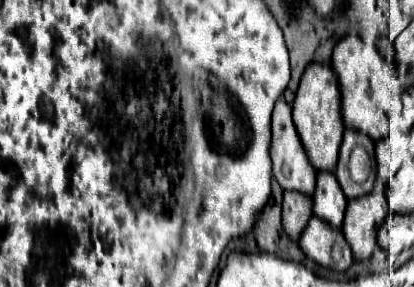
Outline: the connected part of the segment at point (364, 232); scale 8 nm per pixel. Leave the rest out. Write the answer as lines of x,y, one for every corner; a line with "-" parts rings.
370,192
368,196
358,196
356,200
348,202
342,228
352,246
354,260
370,258
378,246
378,230
384,226
388,216
388,202
386,194
382,192

